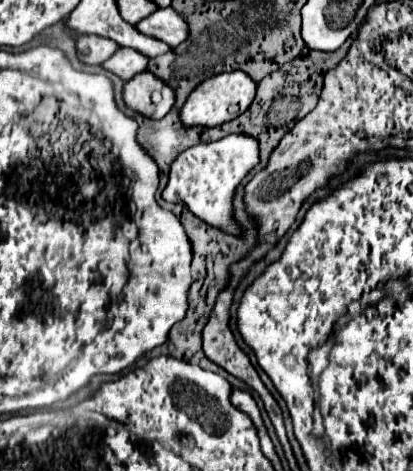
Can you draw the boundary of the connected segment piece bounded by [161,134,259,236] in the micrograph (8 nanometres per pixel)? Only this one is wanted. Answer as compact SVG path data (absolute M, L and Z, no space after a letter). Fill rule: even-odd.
M229 134L223 140L197 144L181 152L169 166L169 180L161 198L171 204L187 206L195 216L223 232L241 234L241 228L233 222L233 192L247 172L259 164L259 144L245 134ZM221 208L221 210L219 210Z

